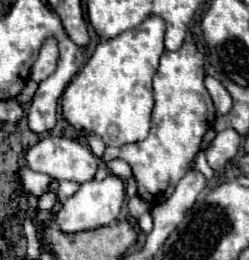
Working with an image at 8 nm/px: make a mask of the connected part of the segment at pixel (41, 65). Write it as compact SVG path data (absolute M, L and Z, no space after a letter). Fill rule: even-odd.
M46 41L46 45L42 47L36 63L30 69L30 79L40 83L44 81L48 75L52 75L56 71L58 65L58 47L56 41Z

